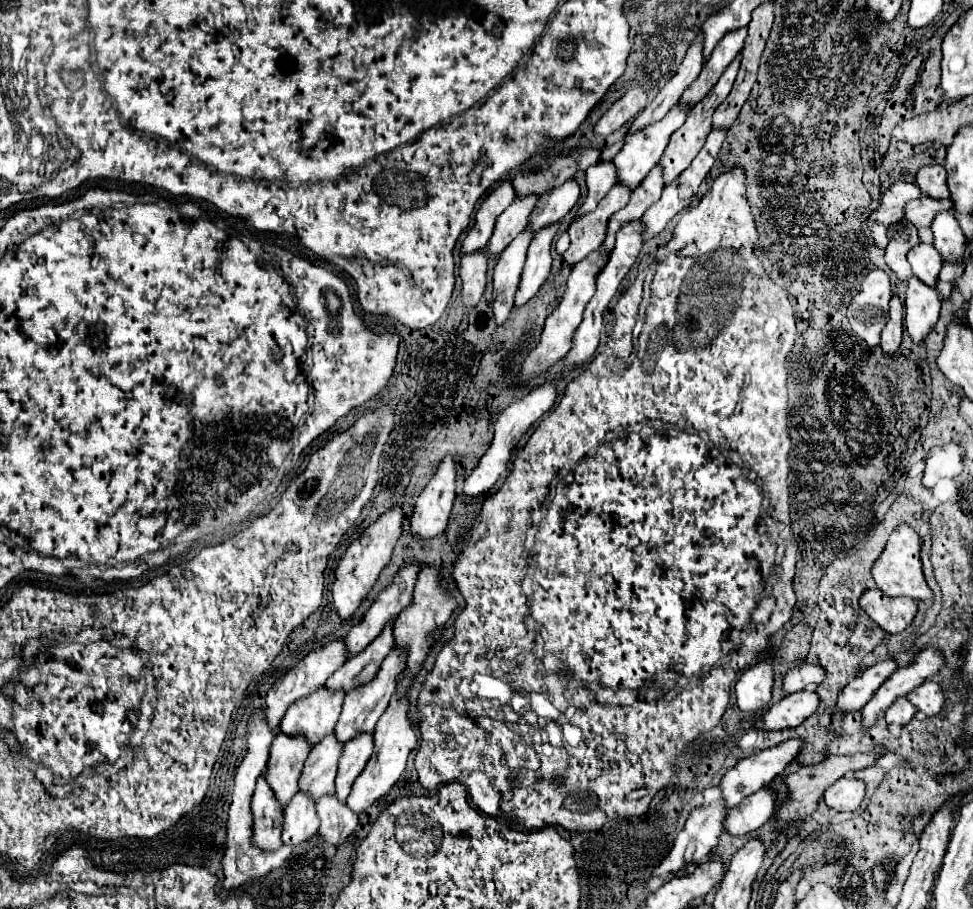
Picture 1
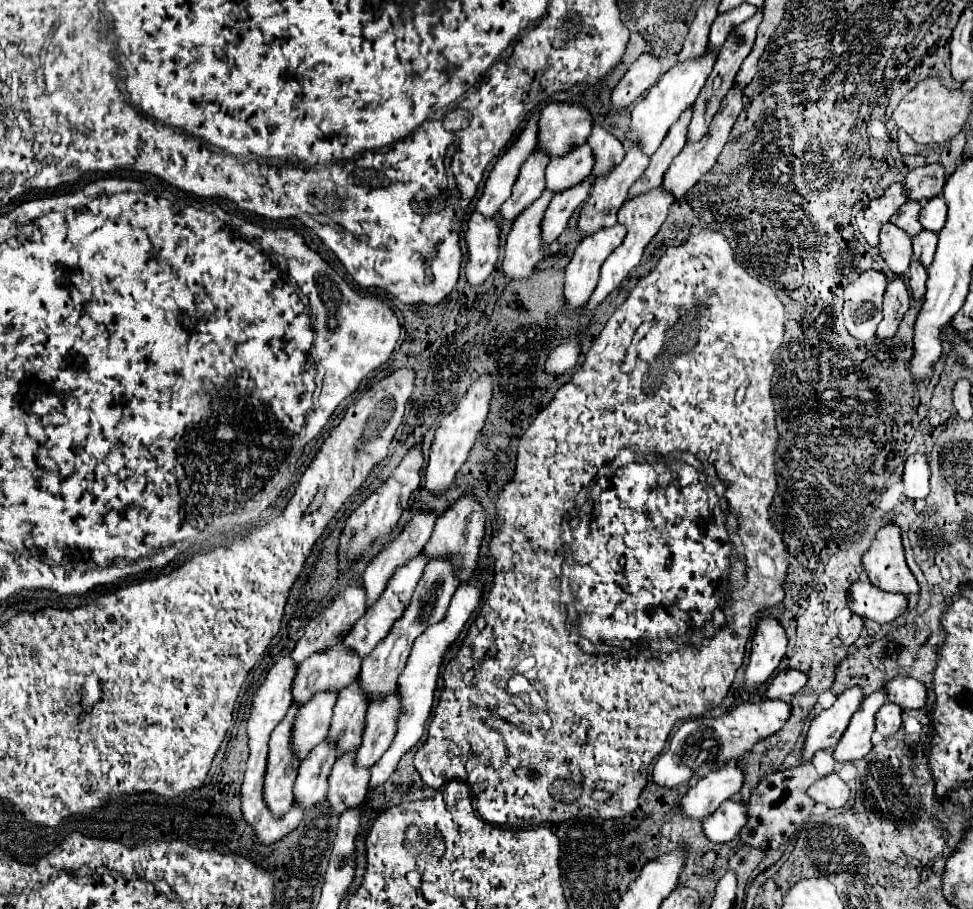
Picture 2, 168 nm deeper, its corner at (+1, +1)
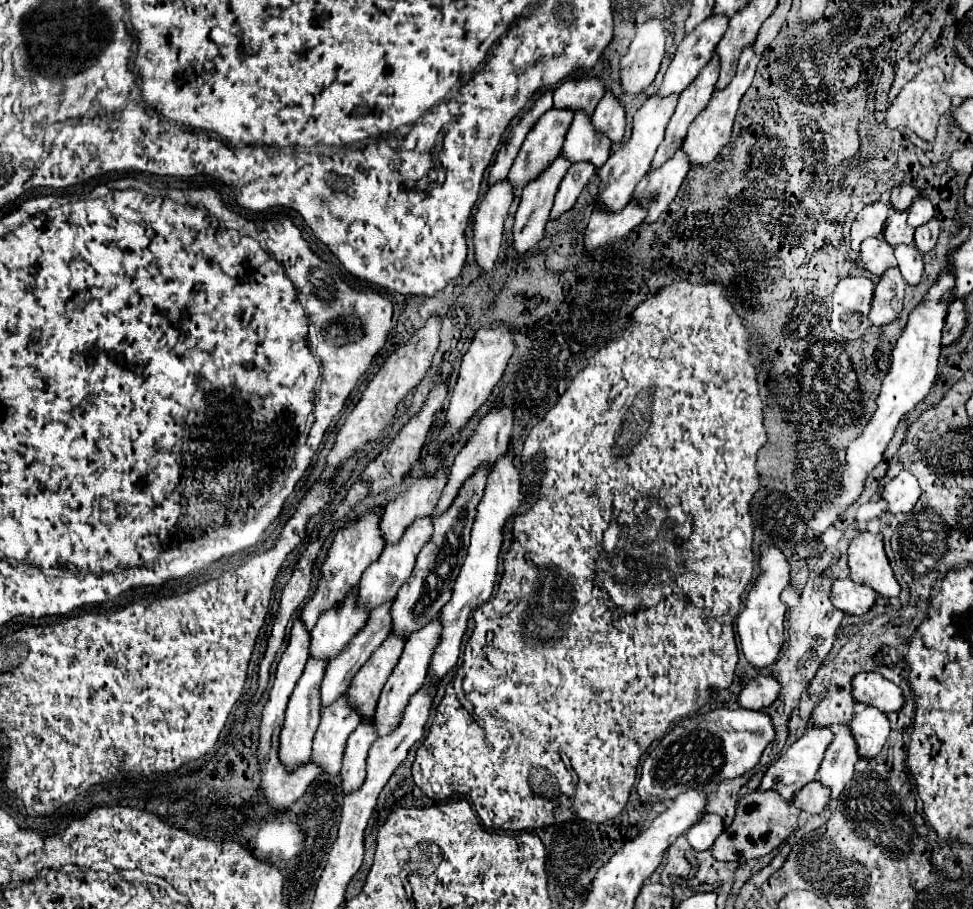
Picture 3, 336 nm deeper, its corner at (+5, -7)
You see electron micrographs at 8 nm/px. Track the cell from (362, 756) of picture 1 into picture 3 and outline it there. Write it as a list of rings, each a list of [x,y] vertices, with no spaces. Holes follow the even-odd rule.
[[[434,616],[426,626],[422,626],[420,630],[412,632],[408,636],[408,642],[406,642],[406,648],[394,668],[394,672],[390,674],[382,694],[380,694],[380,700],[378,700],[378,708],[376,708],[376,730],[378,730],[378,736],[384,736],[386,732],[394,730],[394,726],[398,724],[398,718],[402,714],[402,708],[406,706],[406,700],[422,686],[424,678],[426,678],[426,670],[430,666],[430,660],[432,660],[432,654],[440,642],[440,632],[442,632],[442,624],[440,624],[440,616]]]

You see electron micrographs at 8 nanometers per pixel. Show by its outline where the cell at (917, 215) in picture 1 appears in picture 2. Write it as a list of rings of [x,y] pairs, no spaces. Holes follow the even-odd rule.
[[[908,200],[906,204],[902,204],[902,208],[898,208],[898,212],[892,216],[892,222],[898,224],[902,230],[910,232],[910,236],[916,236],[922,232],[922,224],[918,222],[918,214],[920,214],[920,202]]]

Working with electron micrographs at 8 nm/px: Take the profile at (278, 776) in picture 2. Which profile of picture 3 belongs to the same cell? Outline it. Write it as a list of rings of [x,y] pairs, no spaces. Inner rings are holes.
[[[308,658],[306,668],[290,696],[288,708],[286,708],[286,722],[280,734],[280,758],[286,764],[288,770],[294,770],[296,766],[300,766],[302,762],[308,760],[310,752],[312,752],[312,740],[316,734],[316,728],[320,724],[320,712],[322,712],[322,700],[320,700],[320,684],[326,672],[326,660],[320,658]]]

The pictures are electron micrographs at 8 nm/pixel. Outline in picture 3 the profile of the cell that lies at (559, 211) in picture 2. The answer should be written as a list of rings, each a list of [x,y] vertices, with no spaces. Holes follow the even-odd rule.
[[[576,162],[570,166],[568,174],[564,176],[560,188],[558,188],[558,194],[556,194],[556,202],[554,202],[554,208],[552,208],[552,218],[558,218],[562,212],[570,210],[576,202],[576,198],[580,196],[580,192],[586,188],[590,176],[594,174],[596,166],[590,164],[590,162]]]

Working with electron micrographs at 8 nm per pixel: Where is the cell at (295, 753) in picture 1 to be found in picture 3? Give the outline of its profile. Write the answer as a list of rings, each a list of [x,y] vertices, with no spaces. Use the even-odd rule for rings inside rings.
[[[388,600],[388,602],[380,604],[380,606],[376,606],[376,608],[370,612],[370,616],[368,616],[364,628],[342,648],[342,652],[340,652],[338,656],[334,656],[334,658],[330,660],[330,664],[328,664],[328,668],[326,668],[326,676],[324,676],[324,680],[322,680],[322,688],[320,688],[320,692],[322,692],[322,706],[334,702],[340,694],[344,694],[344,692],[348,690],[350,680],[356,676],[356,672],[358,672],[358,670],[362,668],[362,664],[374,654],[374,650],[378,650],[378,644],[382,644],[382,640],[390,634],[390,628],[392,628],[392,616],[390,616],[392,602],[394,602],[394,600]]]

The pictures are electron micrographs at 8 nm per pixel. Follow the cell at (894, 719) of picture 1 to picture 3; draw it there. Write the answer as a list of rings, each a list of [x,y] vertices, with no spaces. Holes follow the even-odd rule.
[[[864,708],[862,712],[856,712],[848,722],[848,728],[856,740],[858,756],[866,760],[874,758],[882,750],[890,734],[886,714],[878,712],[876,708]]]

